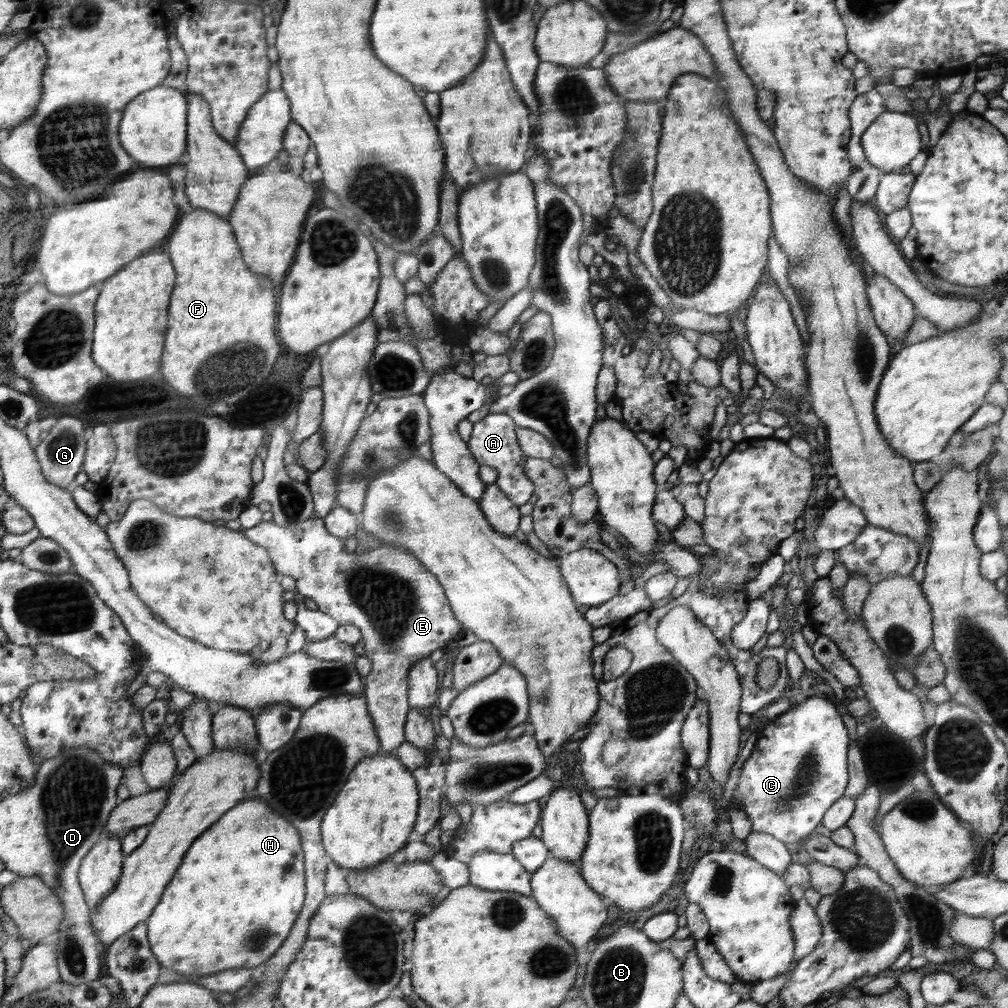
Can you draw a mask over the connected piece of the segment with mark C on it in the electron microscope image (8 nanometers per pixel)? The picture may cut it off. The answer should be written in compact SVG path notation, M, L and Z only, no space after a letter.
M810 696L805 702L798 703L793 709L789 709L782 715L769 721L763 729L757 731L758 738L754 749L752 750L750 756L745 760L741 772L740 779L738 780L738 787L730 799L728 805L724 805L724 808L727 810L730 807L738 807L741 811L746 813L748 820L753 824L751 830L754 832L763 832L769 835L774 836L778 840L781 840L783 843L793 843L800 838L806 838L808 832L812 832L822 816L828 812L830 808L835 804L835 801L838 801L840 798L845 796L845 790L848 788L849 784L849 761L848 761L848 752L849 744L851 740L848 738L848 730L844 726L844 720L840 718L838 714L838 708L828 700L826 697L813 697Z

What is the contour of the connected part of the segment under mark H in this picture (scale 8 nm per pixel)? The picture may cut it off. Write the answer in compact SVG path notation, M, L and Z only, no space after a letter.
M246 800L235 806L229 813L226 813L216 825L212 825L194 844L186 855L185 862L181 866L174 880L169 884L160 905L155 913L147 921L149 924L149 937L154 954L160 959L162 966L175 971L176 973L190 977L212 976L214 974L233 970L237 968L253 968L269 961L270 956L281 948L284 940L288 940L288 932L296 924L294 920L300 916L302 902L304 900L304 846L300 846L301 835L299 830L287 818L275 813L268 808L264 802Z

